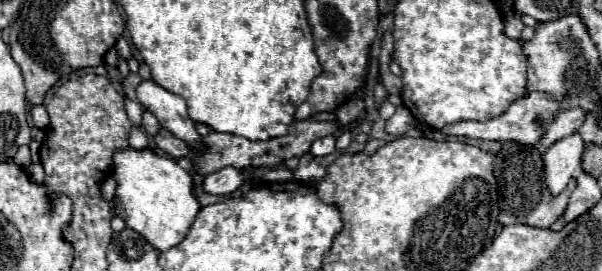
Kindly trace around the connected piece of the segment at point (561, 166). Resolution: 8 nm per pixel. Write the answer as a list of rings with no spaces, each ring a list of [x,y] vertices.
[[[578,132],[556,140],[544,152],[544,170],[546,170],[546,184],[552,194],[558,194],[566,188],[568,180],[582,164],[584,142]]]

